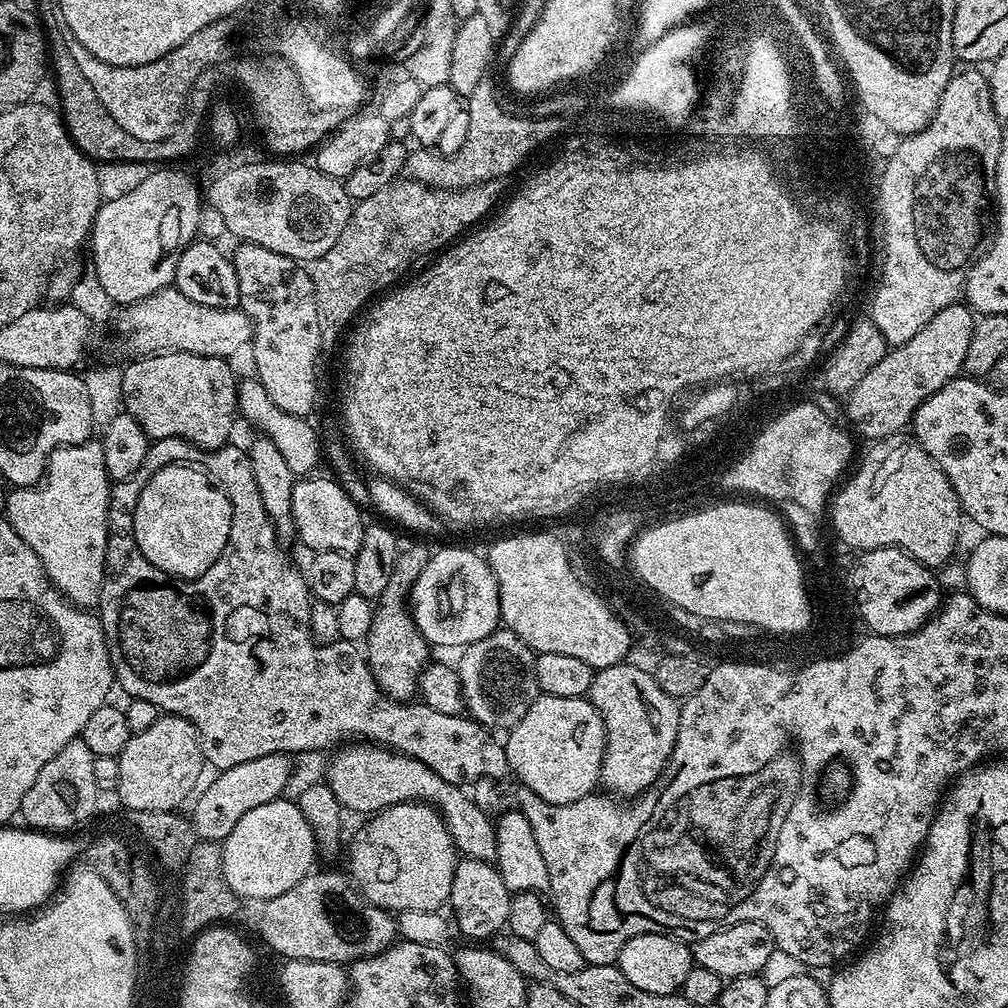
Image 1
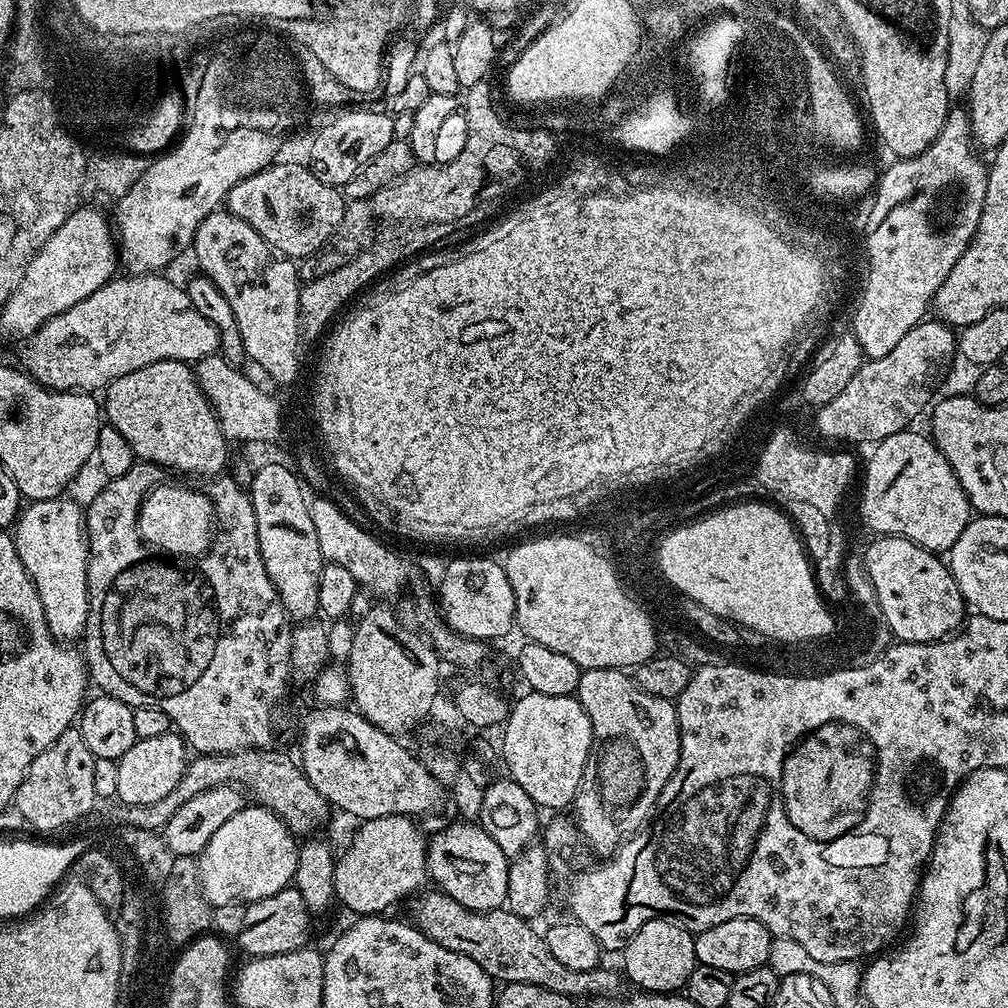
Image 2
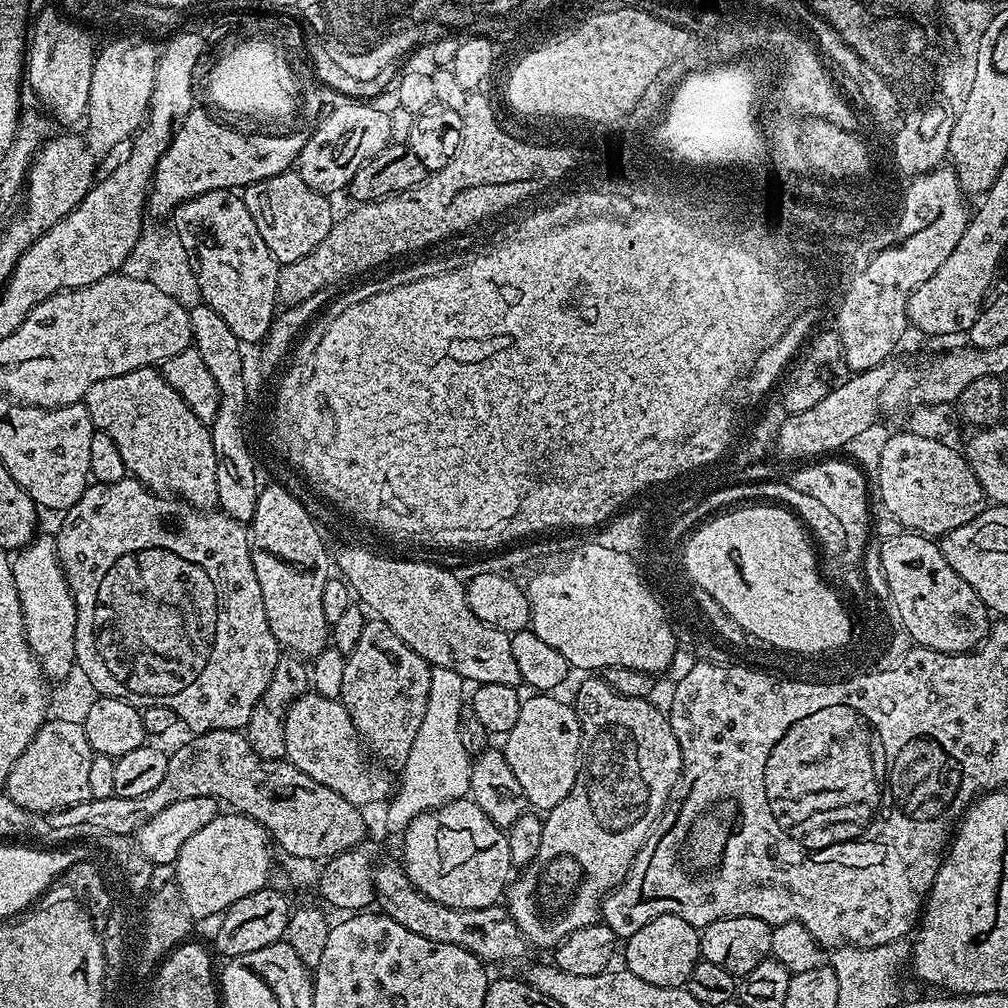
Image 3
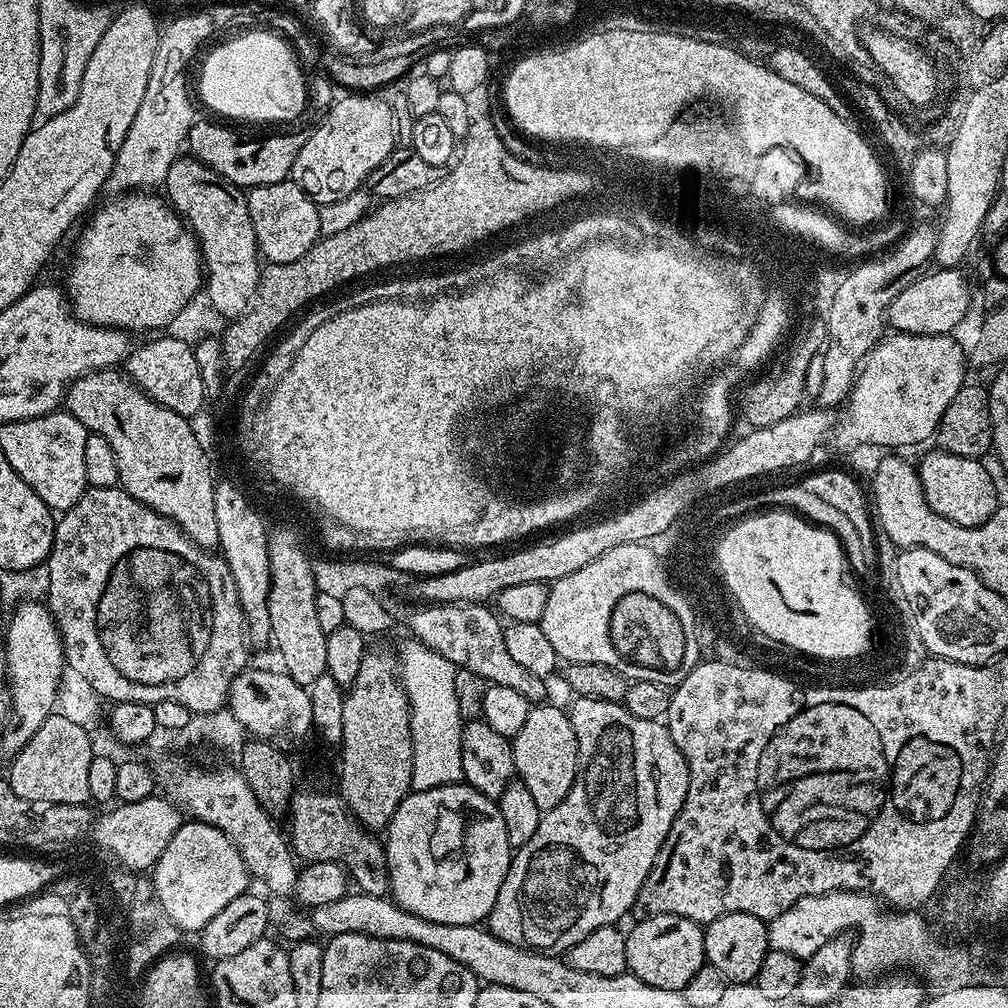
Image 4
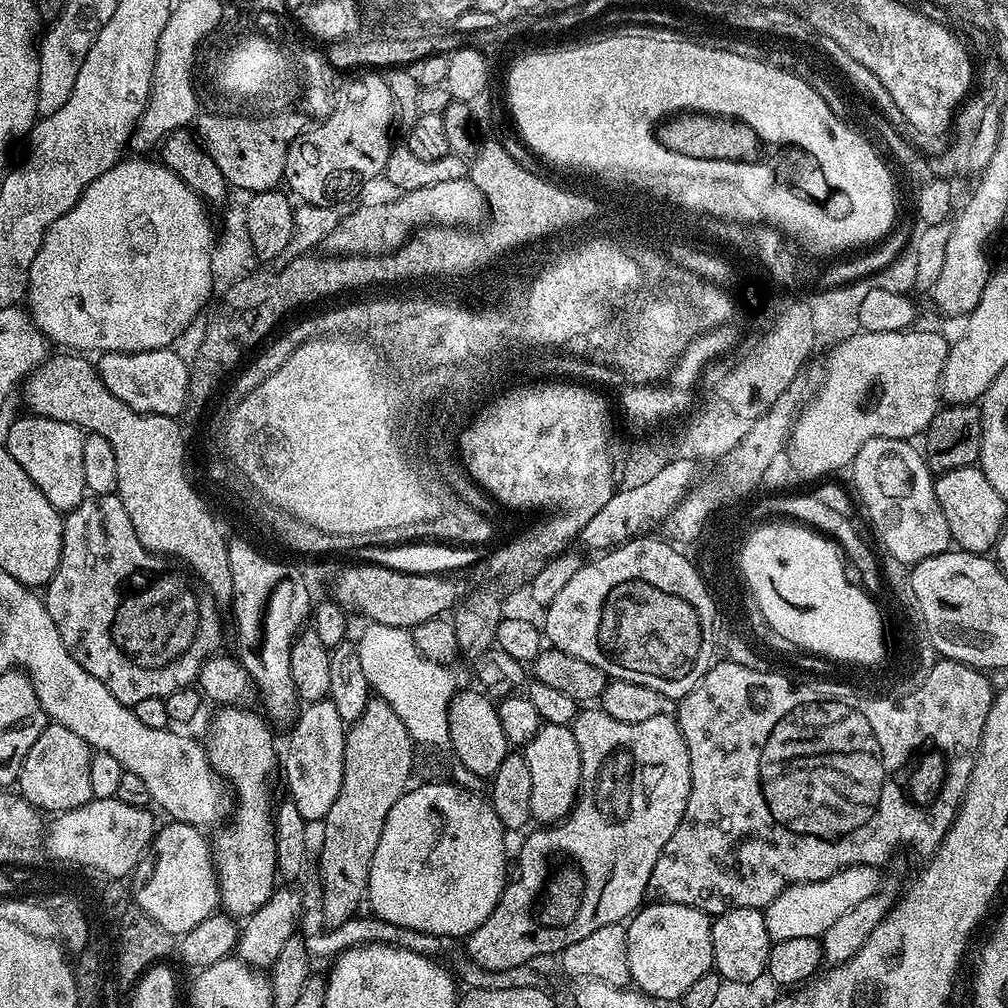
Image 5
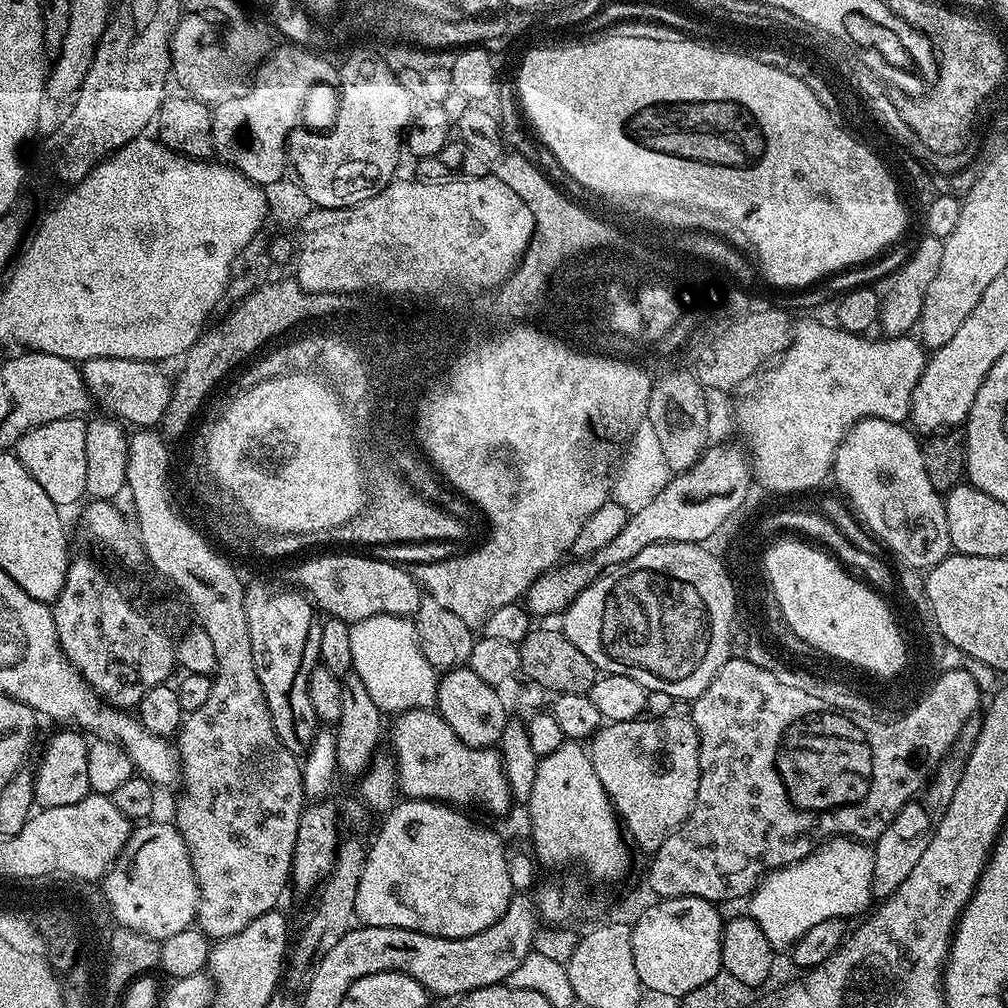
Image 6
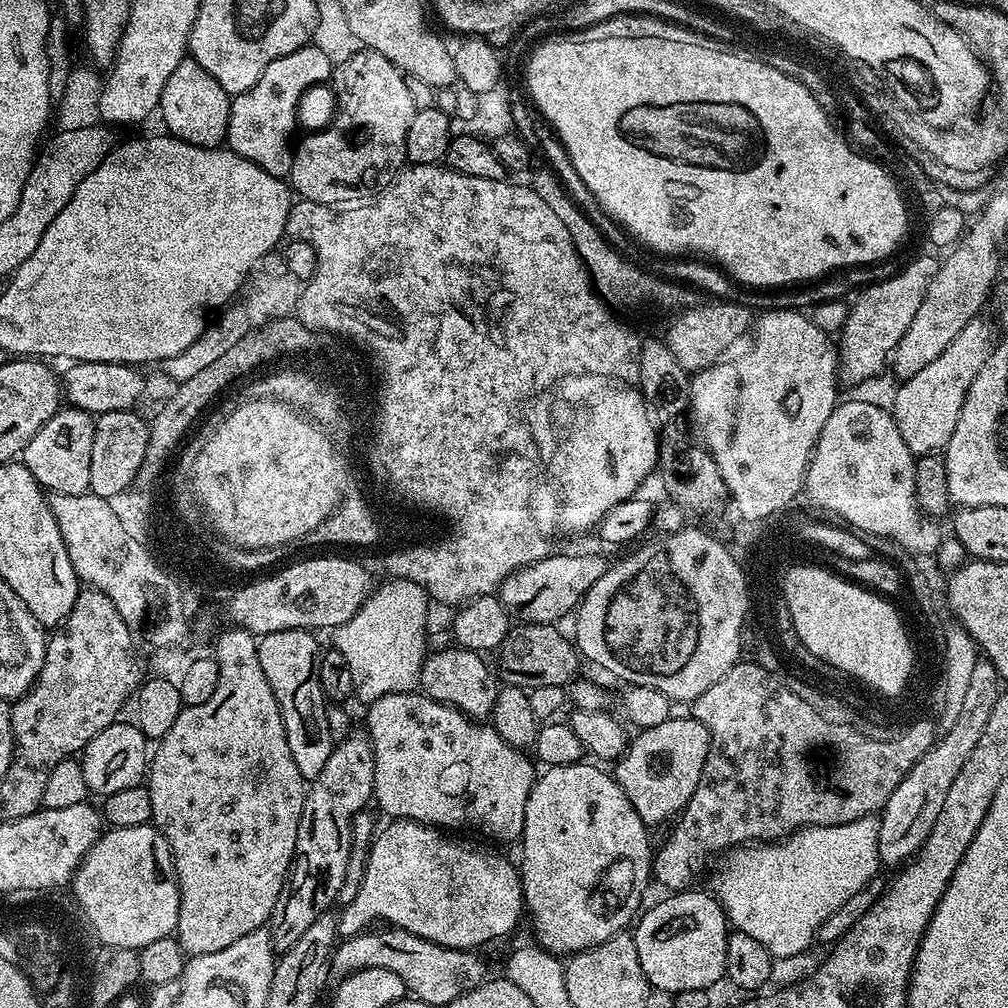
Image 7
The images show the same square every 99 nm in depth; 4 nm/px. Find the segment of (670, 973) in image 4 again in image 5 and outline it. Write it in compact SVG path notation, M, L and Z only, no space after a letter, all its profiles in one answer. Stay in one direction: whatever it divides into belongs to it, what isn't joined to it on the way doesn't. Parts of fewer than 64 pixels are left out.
M648 902L627 921L626 924L626 962L632 975L631 983L646 996L657 1002L663 1000L679 1001L702 978L702 974L713 971L712 963L712 920L708 913L663 902Z

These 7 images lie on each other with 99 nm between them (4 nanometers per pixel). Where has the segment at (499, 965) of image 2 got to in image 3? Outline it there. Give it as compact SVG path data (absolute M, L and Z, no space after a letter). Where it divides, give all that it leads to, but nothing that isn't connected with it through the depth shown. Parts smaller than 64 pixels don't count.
M399 859L384 860L378 864L372 874L372 887L378 904L380 900L379 911L385 916L394 918L398 926L406 926L406 930L422 934L422 938L462 946L485 962L516 960L524 951L529 951L530 945L524 939L507 907L491 904L485 908L466 910L442 906L440 902L426 898L426 894L422 894L413 886L410 878L404 873L404 865Z

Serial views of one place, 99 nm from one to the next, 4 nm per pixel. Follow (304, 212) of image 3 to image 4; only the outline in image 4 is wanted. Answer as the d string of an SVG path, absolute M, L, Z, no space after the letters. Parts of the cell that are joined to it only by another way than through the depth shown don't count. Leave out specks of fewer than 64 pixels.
M290 178L253 188L247 193L247 198L250 222L254 222L256 246L268 264L294 262L294 258L302 258L302 254L309 252L317 240L321 239L321 209Z

